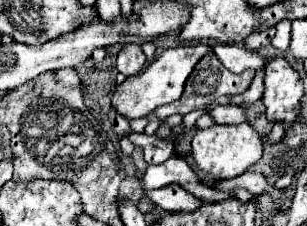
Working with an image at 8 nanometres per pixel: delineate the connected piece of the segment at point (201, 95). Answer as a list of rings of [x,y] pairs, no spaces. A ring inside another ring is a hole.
[[[210,52],[210,54],[206,54],[206,56],[196,64],[196,68],[192,70],[190,78],[186,80],[186,88],[184,88],[184,94],[180,96],[180,100],[176,100],[176,102],[172,102],[172,104],[166,104],[166,106],[160,106],[154,114],[156,114],[160,120],[164,120],[164,118],[168,118],[168,116],[172,116],[172,114],[182,114],[182,116],[184,116],[184,114],[192,112],[192,110],[210,106],[210,104],[212,104],[216,98],[220,98],[220,96],[236,96],[236,94],[246,92],[248,86],[250,86],[250,82],[252,82],[252,78],[254,78],[254,70],[244,70],[244,72],[240,72],[240,74],[232,74],[230,70],[226,70],[226,68],[222,66],[222,62],[216,58],[216,54]]]

